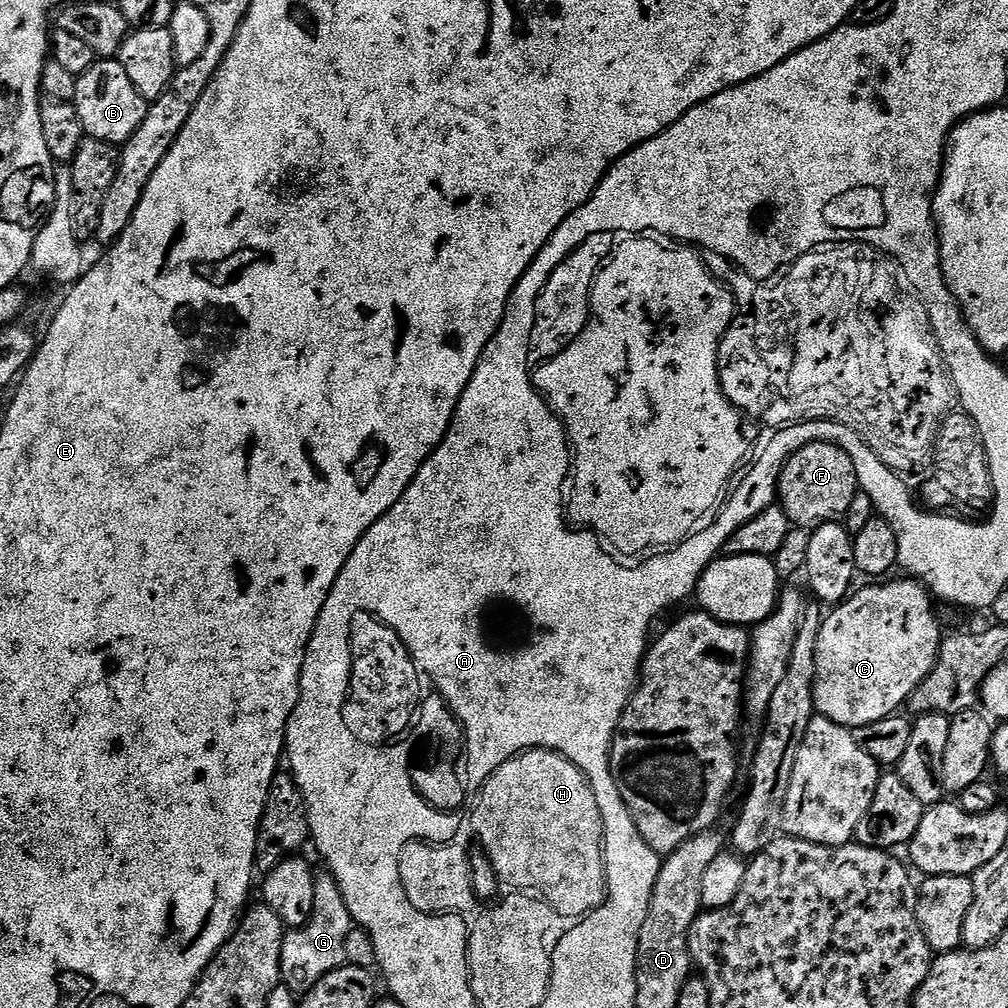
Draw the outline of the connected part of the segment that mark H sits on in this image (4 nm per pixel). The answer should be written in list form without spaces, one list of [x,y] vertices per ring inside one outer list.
[[[546,748],[521,752],[494,770],[471,808],[472,832],[480,839],[479,847],[491,862],[501,885],[509,884],[512,890],[535,890],[560,918],[583,918],[604,904],[608,895],[604,877],[604,823],[588,779],[567,758]]]

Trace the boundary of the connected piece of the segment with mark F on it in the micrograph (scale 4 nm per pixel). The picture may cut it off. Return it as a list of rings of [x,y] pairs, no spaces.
[[[816,440],[813,444],[802,446],[793,456],[784,463],[780,472],[778,485],[778,504],[784,509],[789,525],[805,530],[816,528],[820,524],[834,524],[843,521],[850,510],[850,502],[854,502],[858,485],[856,483],[856,471],[854,462],[846,450],[842,450],[837,444],[827,444]]]

